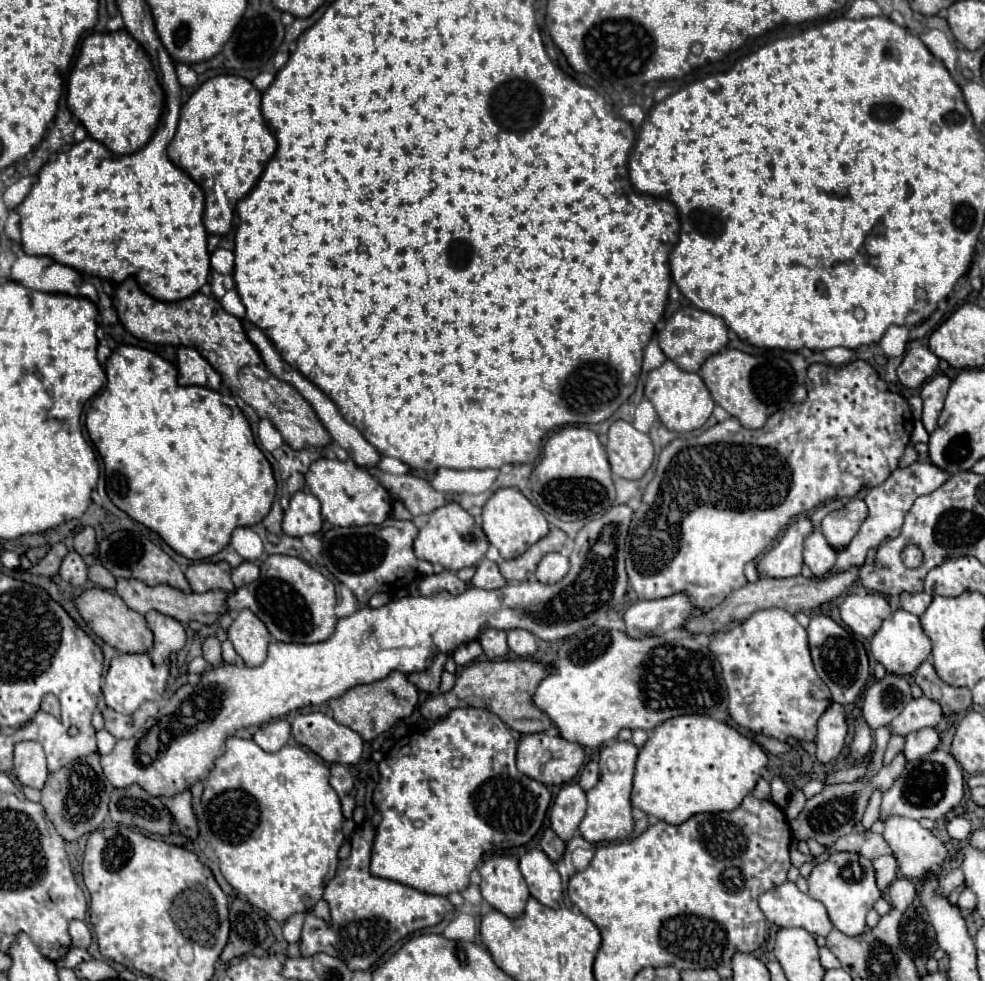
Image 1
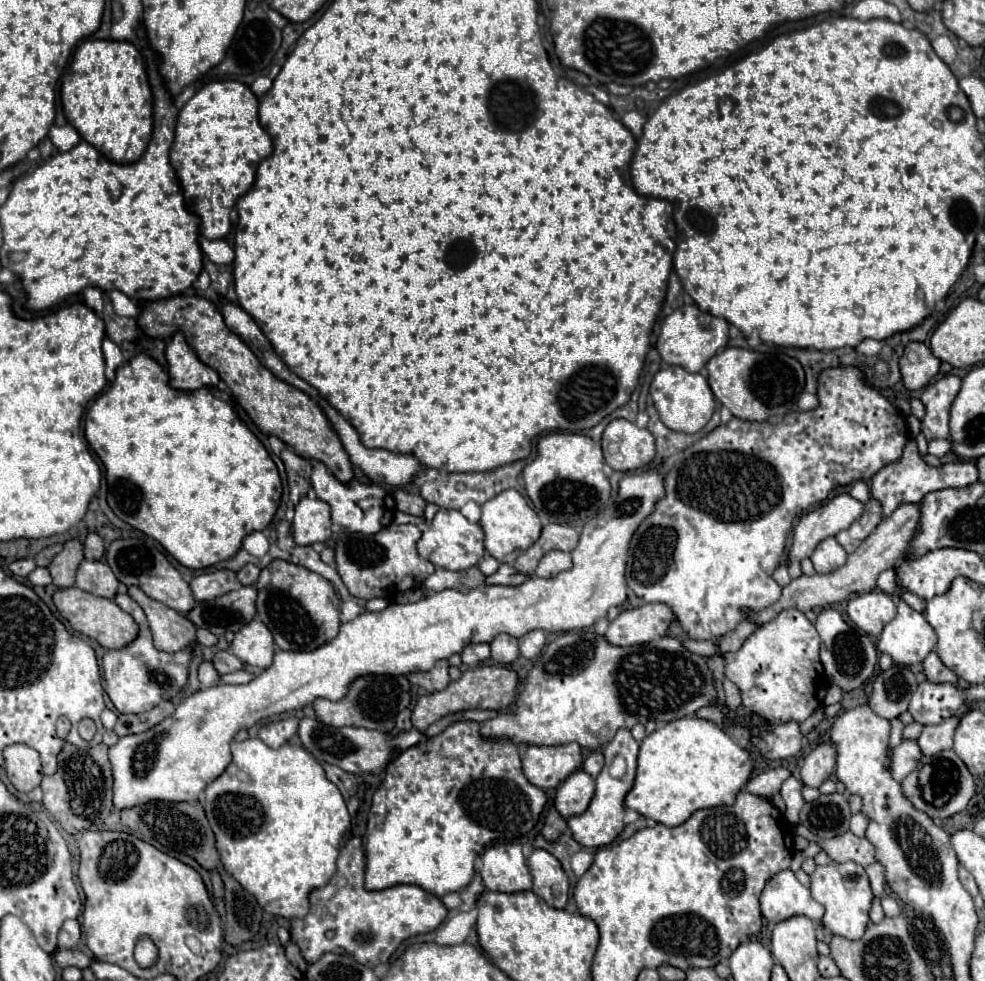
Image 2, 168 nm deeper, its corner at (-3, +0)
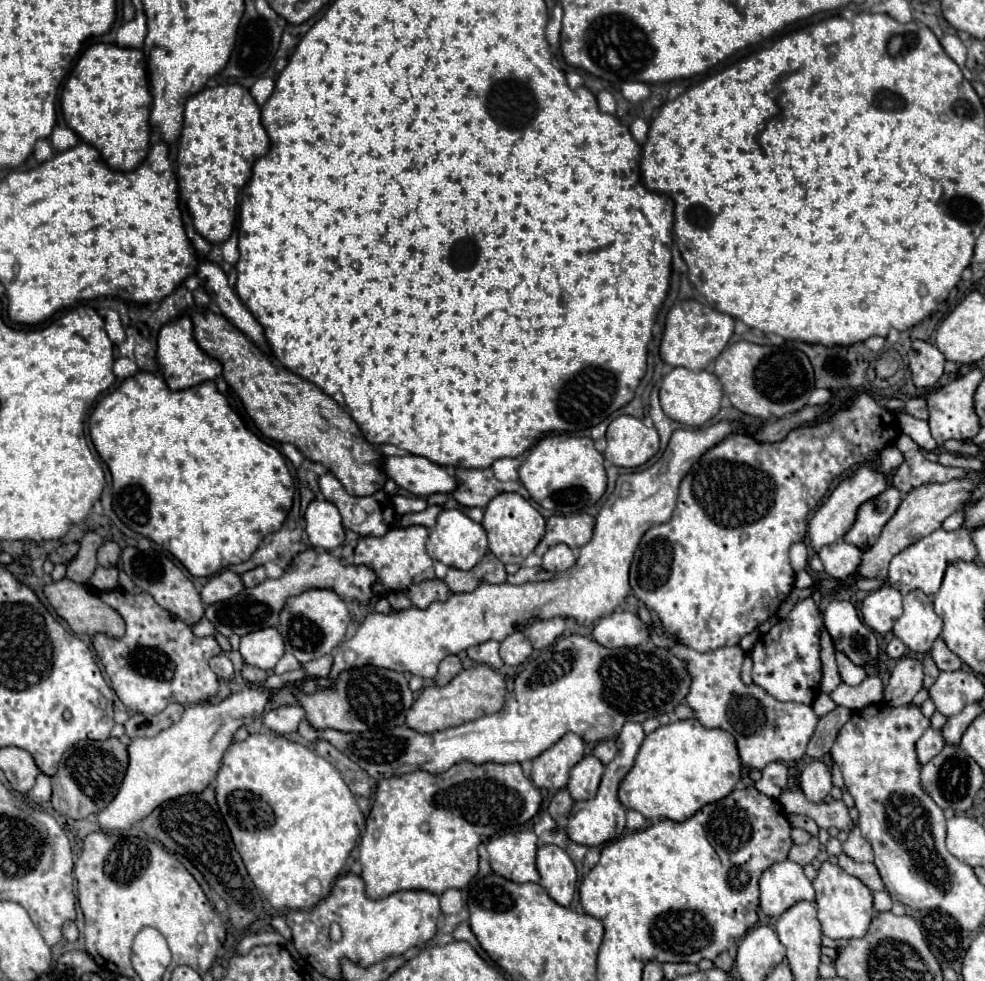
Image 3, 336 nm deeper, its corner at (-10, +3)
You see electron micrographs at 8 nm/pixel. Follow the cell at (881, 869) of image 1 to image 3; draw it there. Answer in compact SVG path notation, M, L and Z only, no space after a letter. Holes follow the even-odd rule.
M838 855L838 865L848 871L850 875L856 875L858 879L862 879L872 891L884 891L884 883L878 875L878 869L874 863L856 863L852 861L848 855Z

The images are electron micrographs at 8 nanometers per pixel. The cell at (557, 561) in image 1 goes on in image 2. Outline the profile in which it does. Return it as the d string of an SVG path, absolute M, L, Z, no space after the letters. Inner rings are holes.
M553 550L553 552L549 552L541 558L535 574L541 576L541 578L551 578L551 576L557 576L559 572L563 572L563 570L569 570L569 568L571 568L571 554Z

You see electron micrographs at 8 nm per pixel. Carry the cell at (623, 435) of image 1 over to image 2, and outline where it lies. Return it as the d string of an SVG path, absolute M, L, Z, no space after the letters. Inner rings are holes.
M615 418L607 424L601 446L605 462L619 472L643 468L655 458L653 434L623 418Z

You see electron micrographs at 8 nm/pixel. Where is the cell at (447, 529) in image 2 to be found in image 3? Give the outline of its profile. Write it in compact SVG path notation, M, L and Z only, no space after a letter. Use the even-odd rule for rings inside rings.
M448 509L438 515L436 527L430 529L430 539L426 543L428 555L434 561L444 563L446 567L456 567L456 569L472 569L488 551L488 541L486 541L486 531L480 523L472 521L466 513L460 509Z

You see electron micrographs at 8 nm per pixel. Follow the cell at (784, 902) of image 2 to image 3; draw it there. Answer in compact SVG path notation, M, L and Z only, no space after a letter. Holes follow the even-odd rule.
M794 861L774 863L760 877L760 909L768 917L780 917L798 901L814 901L816 893L802 867Z

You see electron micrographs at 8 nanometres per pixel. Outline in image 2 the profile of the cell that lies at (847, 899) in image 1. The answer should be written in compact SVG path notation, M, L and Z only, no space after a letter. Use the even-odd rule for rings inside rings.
M835 862L827 866L817 866L815 872L811 874L811 894L825 908L821 924L829 934L843 936L849 940L861 938L869 922L869 908L873 900L869 878L863 866L855 862L845 862L845 864Z

